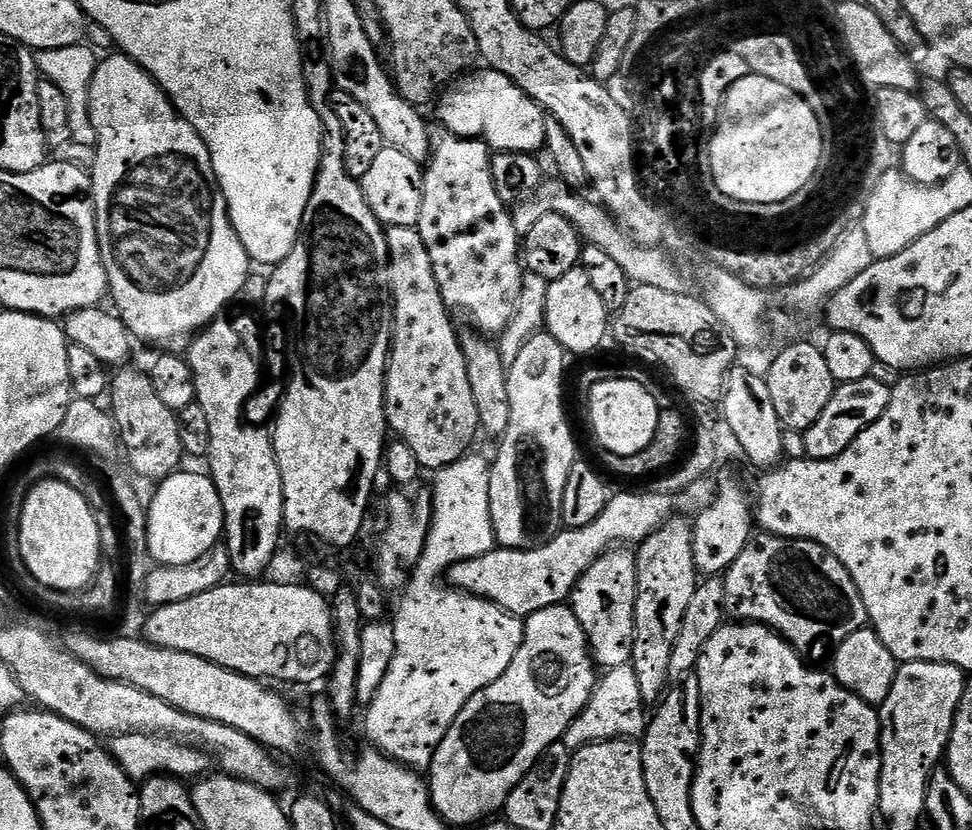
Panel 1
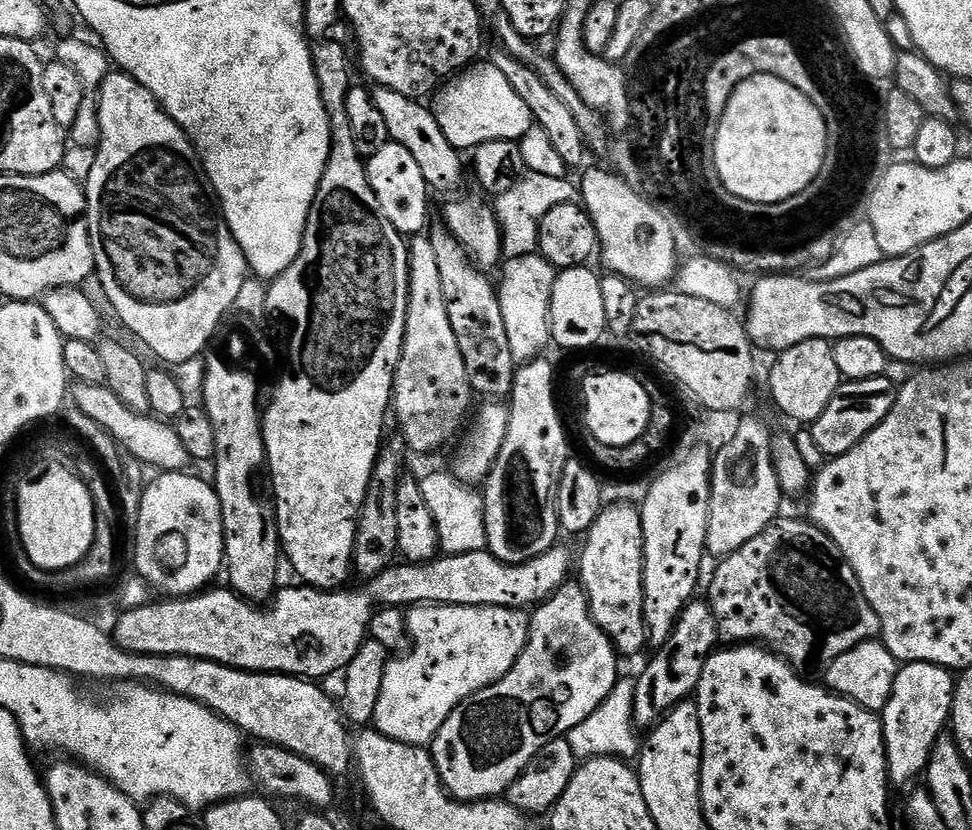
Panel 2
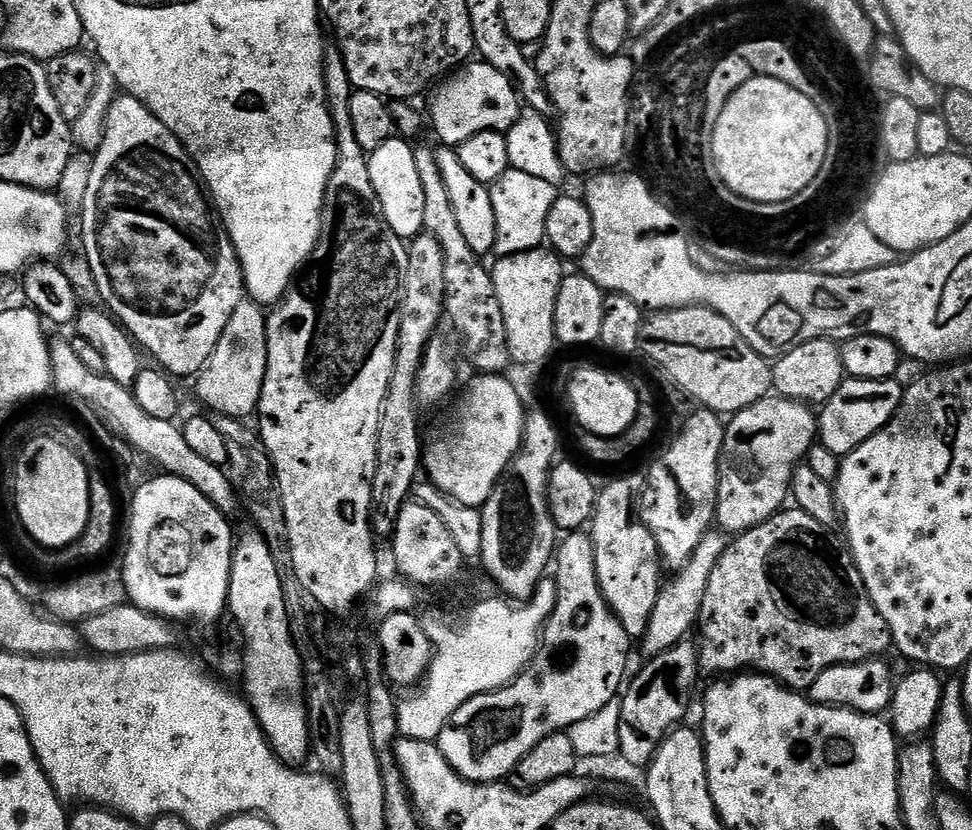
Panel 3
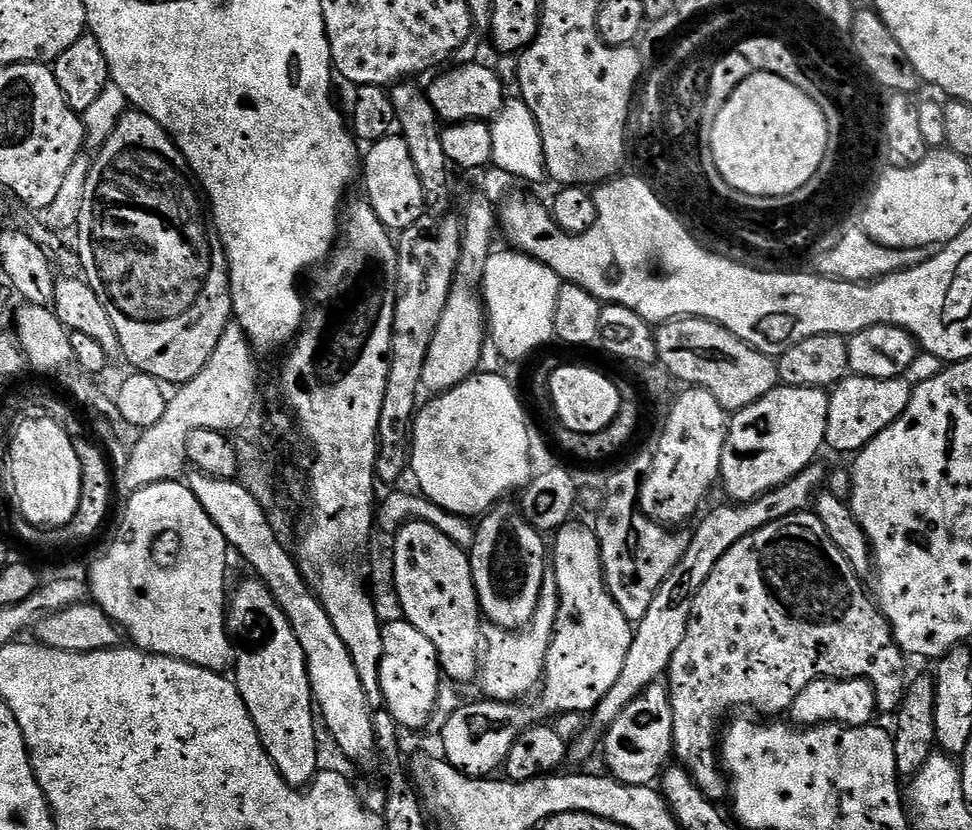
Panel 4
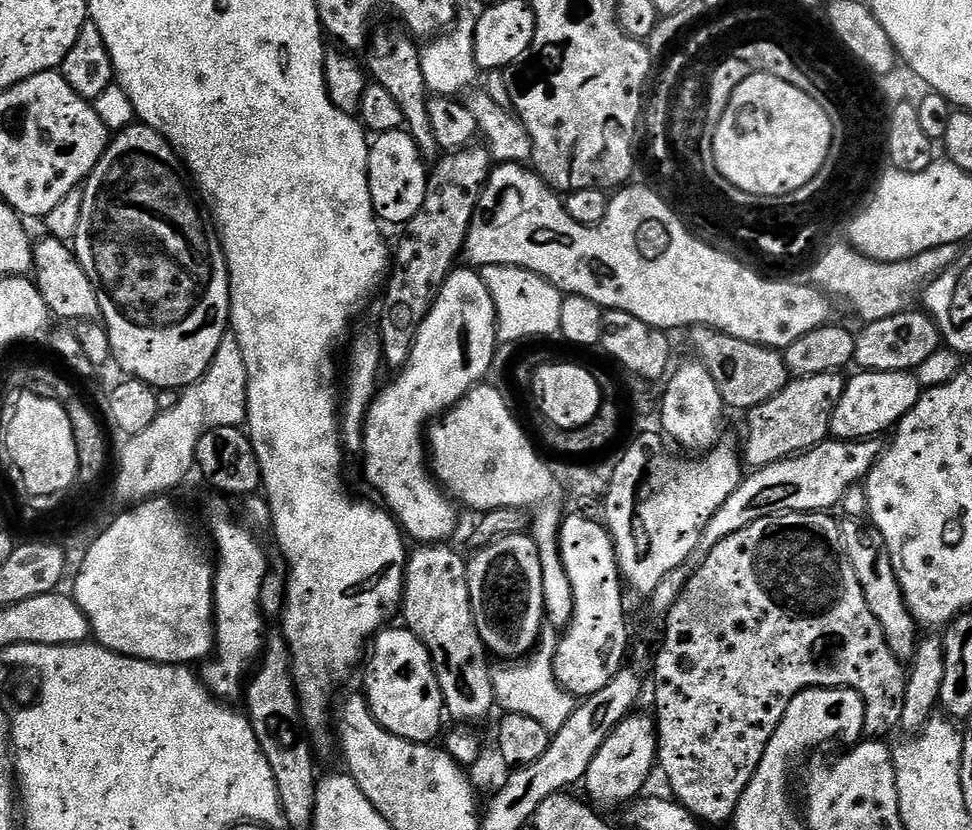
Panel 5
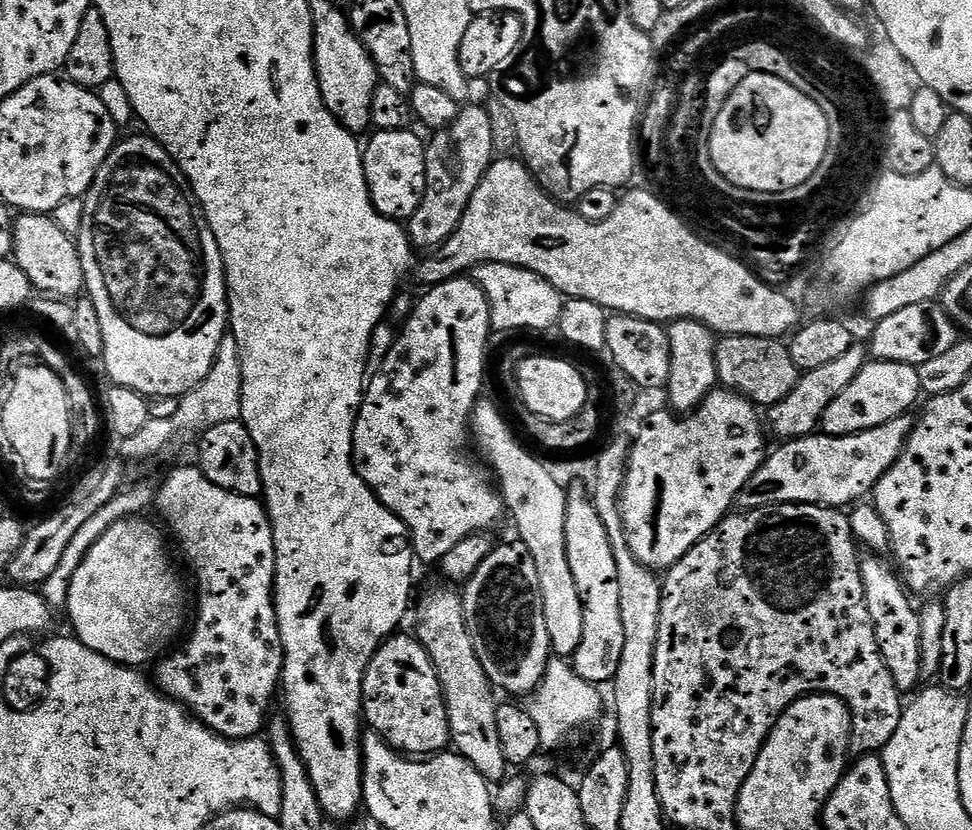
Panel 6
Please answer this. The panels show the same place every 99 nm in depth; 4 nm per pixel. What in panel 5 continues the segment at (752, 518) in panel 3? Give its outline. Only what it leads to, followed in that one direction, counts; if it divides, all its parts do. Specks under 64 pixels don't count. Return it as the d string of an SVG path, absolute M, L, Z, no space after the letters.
M827 372L826 374L814 374L814 378L802 378L801 380L797 380L795 378L789 379L788 385L774 398L770 398L766 402L762 402L756 408L747 409L746 416L748 416L748 425L746 425L744 428L744 448L742 444L743 463L752 470L757 468L765 468L766 466L770 466L779 460L785 460L791 456L798 456L801 452L809 452L814 446L821 444L823 440L829 439L830 433L832 431L832 415L834 414L834 410L838 406L838 402L844 393L844 385L846 380L845 377L842 377L843 375L841 375L840 372Z

